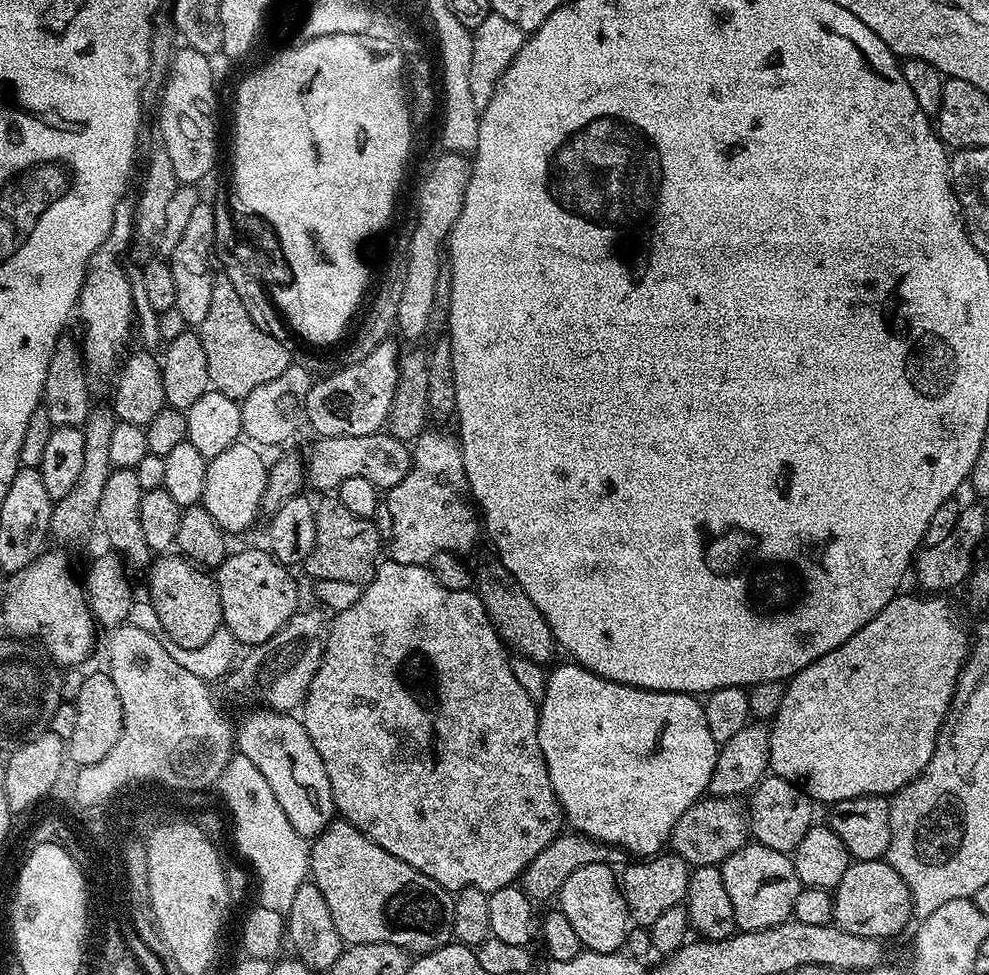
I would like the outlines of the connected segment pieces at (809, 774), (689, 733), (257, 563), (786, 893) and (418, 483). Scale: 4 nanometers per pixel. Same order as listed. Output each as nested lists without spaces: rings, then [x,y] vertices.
[[[898,594],[885,608],[876,615],[858,634],[854,634],[842,646],[830,650],[830,654],[822,654],[810,666],[796,673],[787,681],[782,698],[782,706],[778,710],[775,720],[770,724],[770,758],[768,759],[771,771],[790,783],[799,785],[812,798],[813,801],[821,800],[824,806],[831,806],[842,802],[846,798],[859,796],[891,797],[904,788],[910,781],[921,775],[934,750],[936,740],[940,737],[940,727],[948,716],[948,707],[952,705],[952,697],[956,695],[956,682],[964,662],[968,659],[970,651],[970,636],[964,629],[964,620],[956,613],[954,605],[948,601],[944,594],[919,594],[920,596],[904,596]]]
[[[575,662],[567,663],[560,664],[553,672],[547,673],[548,684],[544,688],[544,699],[538,704],[540,718],[538,742],[542,746],[542,754],[548,767],[552,789],[560,803],[560,811],[564,813],[565,821],[581,836],[589,836],[604,844],[623,848],[628,854],[637,852],[635,855],[640,858],[659,853],[669,843],[678,818],[682,818],[682,814],[686,814],[686,810],[690,810],[690,806],[708,792],[710,774],[714,774],[718,745],[710,734],[710,726],[706,726],[704,705],[695,695],[687,692],[655,692],[645,688],[635,688],[629,684],[619,684],[614,680],[602,678],[591,672],[589,668],[583,668]]]
[[[256,548],[233,551],[220,563],[214,576],[220,587],[223,627],[231,630],[244,646],[265,644],[298,611],[296,580],[288,573],[291,571],[271,551],[263,551]]]
[[[757,842],[743,844],[719,865],[730,902],[734,906],[736,927],[740,932],[760,932],[784,923],[792,916],[792,907],[801,890],[801,882],[789,853],[779,853]]]
[[[425,430],[414,441],[411,453],[412,469],[386,492],[392,523],[390,558],[399,564],[428,566],[434,554],[468,554],[480,536],[482,540],[482,524],[470,499],[459,439],[453,433]]]

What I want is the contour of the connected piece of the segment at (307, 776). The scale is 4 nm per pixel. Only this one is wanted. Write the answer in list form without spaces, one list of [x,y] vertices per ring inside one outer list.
[[[257,707],[257,712],[248,712],[234,728],[234,744],[239,755],[250,758],[258,770],[262,770],[262,778],[270,782],[270,790],[274,790],[274,798],[278,798],[278,806],[290,818],[290,826],[298,830],[298,834],[305,838],[315,838],[332,823],[337,815],[336,803],[332,797],[330,778],[326,778],[326,766],[322,762],[322,754],[314,750],[314,742],[310,742],[310,734],[306,734],[303,723],[295,720],[295,715],[287,712],[273,712],[271,708]]]

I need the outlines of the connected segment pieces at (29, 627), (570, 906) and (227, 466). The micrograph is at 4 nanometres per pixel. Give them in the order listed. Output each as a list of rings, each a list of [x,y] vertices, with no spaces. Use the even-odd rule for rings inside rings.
[[[45,550],[26,570],[19,572],[11,581],[2,608],[4,624],[13,632],[9,633],[16,638],[40,635],[43,651],[57,665],[82,663],[96,644],[98,625],[92,617],[87,595],[81,581],[72,577],[68,560],[60,552]]]
[[[587,864],[566,882],[558,893],[559,911],[570,918],[570,926],[578,933],[581,945],[589,952],[620,952],[625,947],[630,931],[626,898],[618,883],[618,876],[611,864]]]
[[[251,442],[231,444],[222,454],[209,460],[206,466],[206,486],[203,505],[205,510],[218,522],[225,534],[244,532],[262,512],[264,491],[268,484],[269,465],[260,457],[261,449]]]

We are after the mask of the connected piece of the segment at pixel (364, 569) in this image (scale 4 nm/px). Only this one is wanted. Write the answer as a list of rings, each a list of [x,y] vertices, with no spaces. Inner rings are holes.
[[[324,494],[319,499],[315,501],[316,548],[304,559],[303,571],[308,571],[313,581],[332,578],[337,582],[354,582],[361,586],[367,584],[374,578],[381,559],[382,538],[375,523],[366,518],[358,518],[358,514],[346,510],[346,506],[342,506],[335,495]]]

